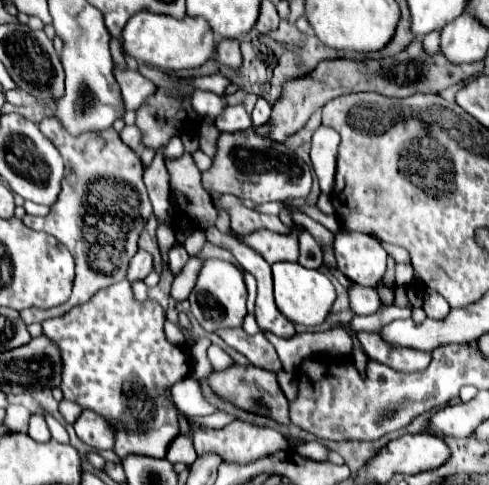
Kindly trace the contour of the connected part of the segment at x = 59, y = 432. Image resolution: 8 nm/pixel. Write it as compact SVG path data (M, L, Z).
M46 415L46 423L48 423L48 427L50 427L52 439L56 439L58 443L68 443L68 433L66 433L66 429L64 429L52 415Z

